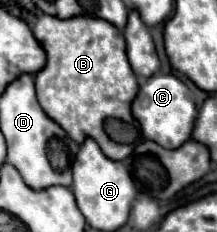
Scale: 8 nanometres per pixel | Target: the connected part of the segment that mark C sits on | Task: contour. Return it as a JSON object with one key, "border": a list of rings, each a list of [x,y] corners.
{"border":[[[156,73],[148,77],[146,83],[140,87],[140,93],[132,103],[132,113],[134,119],[140,123],[142,135],[146,139],[156,141],[164,149],[178,149],[190,139],[198,111],[192,91],[178,77]]]}

